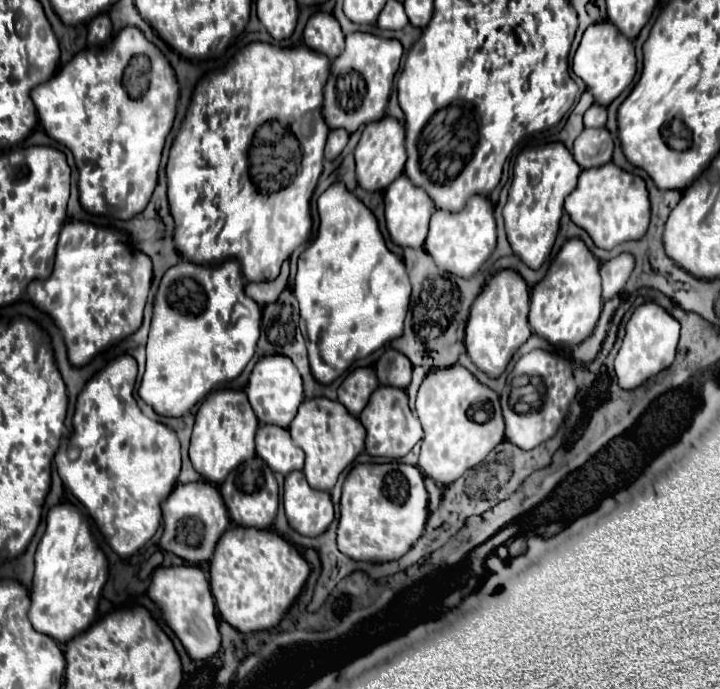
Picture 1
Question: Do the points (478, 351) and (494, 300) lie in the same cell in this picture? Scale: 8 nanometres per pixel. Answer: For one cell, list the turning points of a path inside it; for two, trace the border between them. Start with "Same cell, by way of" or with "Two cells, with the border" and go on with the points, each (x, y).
Same cell, by way of (480, 337), (487, 325), (487, 307)

